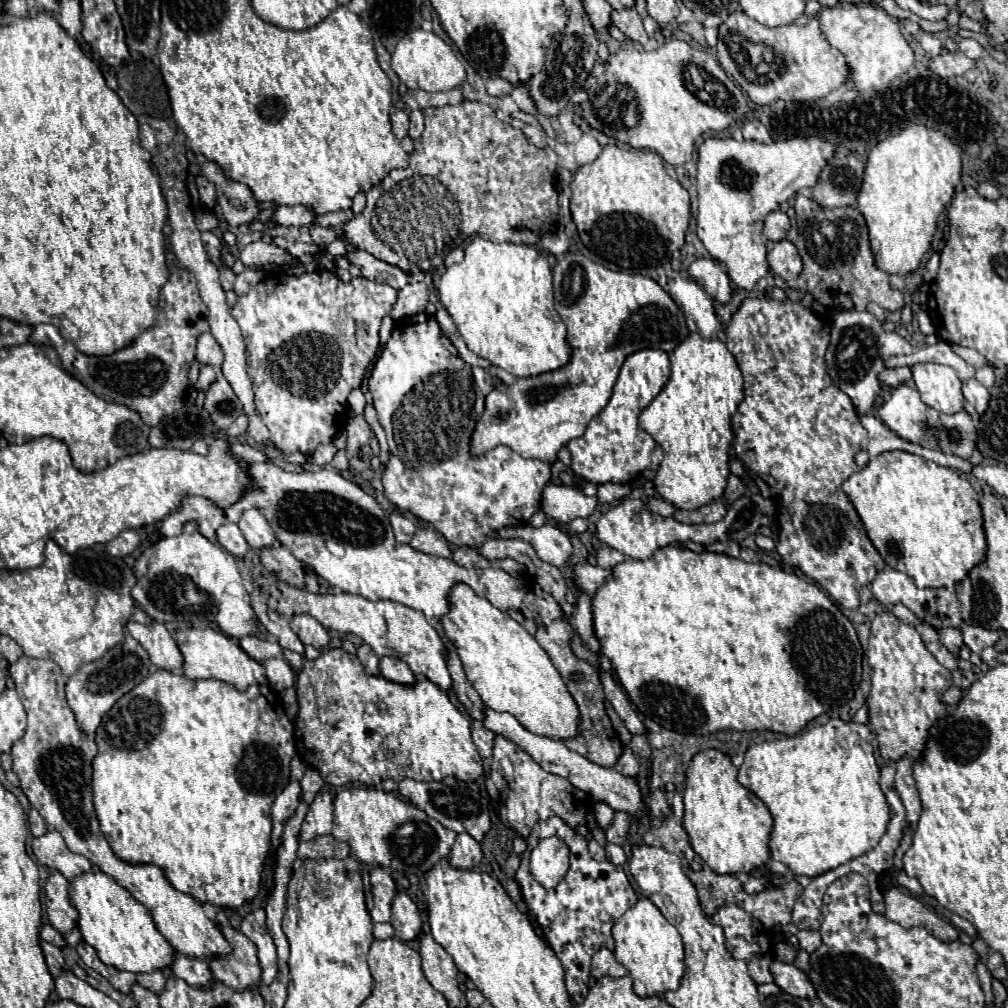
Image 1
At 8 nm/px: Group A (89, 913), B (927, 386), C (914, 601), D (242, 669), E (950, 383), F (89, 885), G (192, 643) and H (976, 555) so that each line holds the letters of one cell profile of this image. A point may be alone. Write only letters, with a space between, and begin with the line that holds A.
A F
B E
C
D G
H

